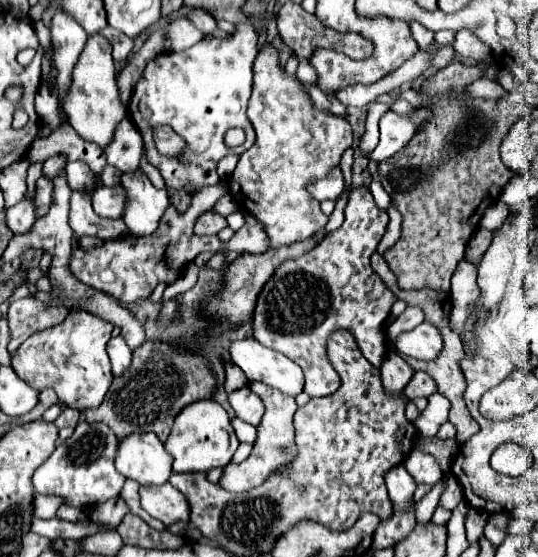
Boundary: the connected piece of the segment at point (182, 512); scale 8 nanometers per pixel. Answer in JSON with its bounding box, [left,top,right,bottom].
[139,483,189,525]

